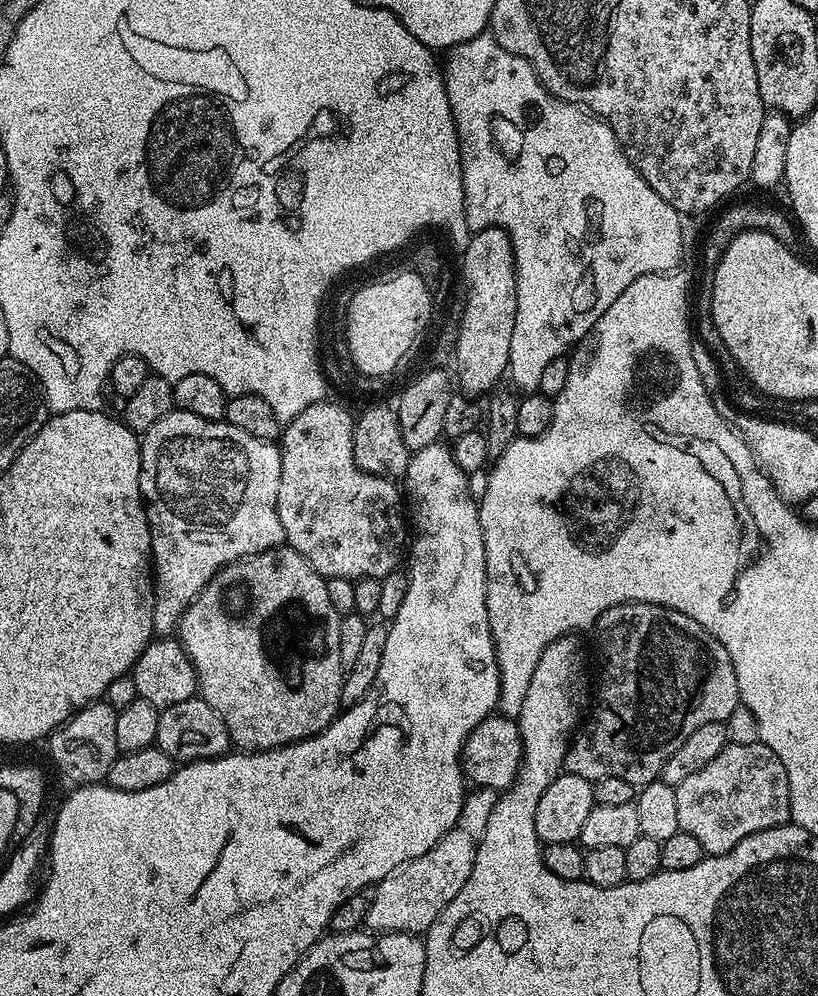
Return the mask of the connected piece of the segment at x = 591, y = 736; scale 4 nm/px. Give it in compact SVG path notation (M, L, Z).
M619 604L596 619L596 652L600 655L600 705L592 721L575 733L564 768L573 776L590 781L623 778L637 786L660 779L662 766L706 722L724 724L741 707L734 662L722 646L694 618L686 618L661 604Z

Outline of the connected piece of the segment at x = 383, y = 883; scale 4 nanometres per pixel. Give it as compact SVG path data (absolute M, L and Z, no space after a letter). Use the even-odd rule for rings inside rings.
M459 826L451 828L437 844L426 850L426 854L422 854L422 858L414 858L398 866L398 870L386 874L386 878L382 878L371 893L370 910L364 924L376 934L427 933L438 914L446 910L450 898L466 886L466 878L470 878L470 870L474 866L477 843L477 837L466 834L466 830Z

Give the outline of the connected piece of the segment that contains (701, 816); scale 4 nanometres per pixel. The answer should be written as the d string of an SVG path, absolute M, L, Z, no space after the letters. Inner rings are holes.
M729 742L714 762L706 762L702 770L675 785L675 790L680 831L694 834L709 856L734 850L750 834L787 824L792 815L786 766L770 746L759 742Z

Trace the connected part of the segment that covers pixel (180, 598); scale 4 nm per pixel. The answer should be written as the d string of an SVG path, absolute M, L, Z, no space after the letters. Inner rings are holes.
M173 410L160 421L150 426L140 440L140 494L144 498L148 514L148 529L152 535L152 563L154 565L154 626L153 633L157 637L171 637L180 627L180 619L184 611L194 602L194 598L214 578L221 568L236 560L244 560L259 552L271 548L279 548L285 543L282 522L278 518L278 482L282 478L282 462L280 449L273 441L254 438L254 434L246 434L246 430L238 430L238 426L218 420L198 418L189 412Z

